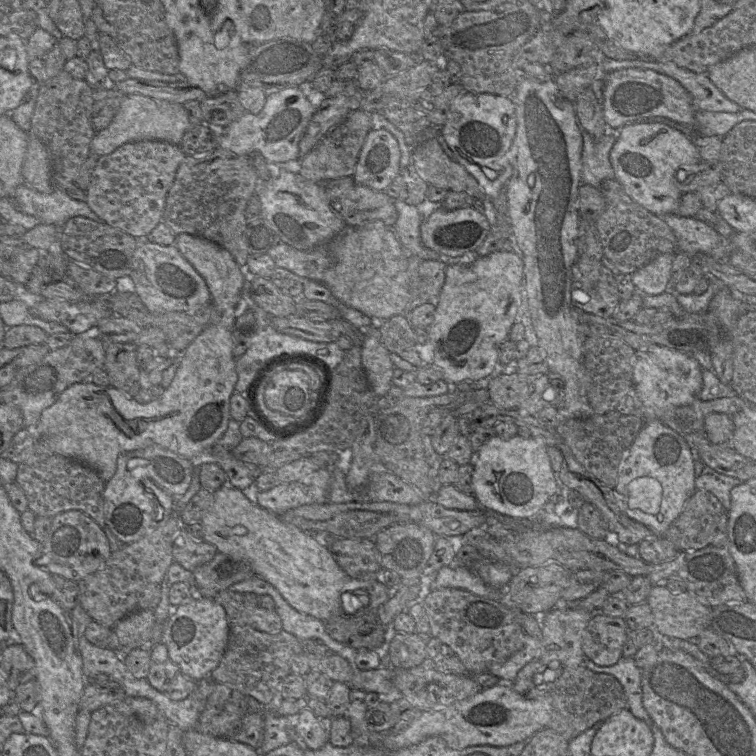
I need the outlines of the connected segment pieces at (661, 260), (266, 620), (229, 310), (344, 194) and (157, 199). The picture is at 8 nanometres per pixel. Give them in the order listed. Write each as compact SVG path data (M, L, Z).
M660 254L631 274L636 290L643 295L665 292L671 278L674 254Z
M230 589L223 590L214 598L225 609L230 625L248 625L269 634L282 631L282 622L275 610L236 601L231 593Z
M182 233L176 235L174 246L205 280L211 294L213 311L210 324L180 355L178 368L170 385L160 397L140 404L111 385L98 386L89 380L74 383L41 413L34 428L37 437L53 453L92 467L105 482L109 481L116 473L120 454L133 452L149 445L159 445L187 459L198 457L218 442L227 430L231 419L230 398L235 392L237 382L236 359L232 355L232 327L236 318L236 307L237 310L241 307L244 274L232 255L225 248L210 240Z
M342 177L326 183L326 194L331 209L346 226L358 227L380 220L393 227L398 213L394 200L384 191L376 191L356 183L353 177Z
M165 141L126 143L111 154L99 158L86 193L86 203L104 223L138 240L145 240L162 221L167 193L185 157L179 145Z

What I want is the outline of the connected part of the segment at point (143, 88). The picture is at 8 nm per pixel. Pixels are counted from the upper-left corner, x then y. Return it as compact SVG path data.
M126 79L114 84L114 89L124 95L138 94L152 99L168 101L183 105L189 101L201 102L209 97L200 88L189 84L186 80L175 83Z

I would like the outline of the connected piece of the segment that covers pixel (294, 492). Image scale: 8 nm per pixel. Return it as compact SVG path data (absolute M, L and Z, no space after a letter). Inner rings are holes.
M321 468L299 481L279 483L270 490L262 491L257 486L256 503L276 515L302 505L324 504L328 502L331 478L331 469Z

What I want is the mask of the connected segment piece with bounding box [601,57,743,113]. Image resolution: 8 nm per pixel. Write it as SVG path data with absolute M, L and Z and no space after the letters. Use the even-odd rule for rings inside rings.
M605 57L601 61L602 75L627 68L653 70L675 79L689 93L696 111L736 113L743 109L728 99L713 84L707 73L695 73L678 67L672 62L661 62L654 59L615 60Z

